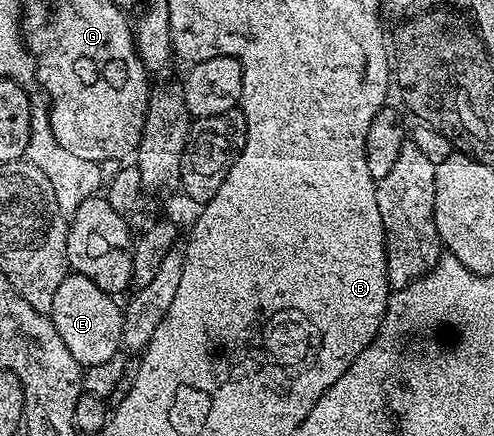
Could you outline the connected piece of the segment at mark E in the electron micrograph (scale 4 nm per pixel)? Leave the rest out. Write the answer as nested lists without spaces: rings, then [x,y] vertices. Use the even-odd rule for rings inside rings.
[[[70,272],[58,286],[48,314],[67,351],[78,360],[81,367],[102,364],[121,351],[124,315],[121,305],[116,302],[113,295],[98,288],[89,277],[75,272]]]

